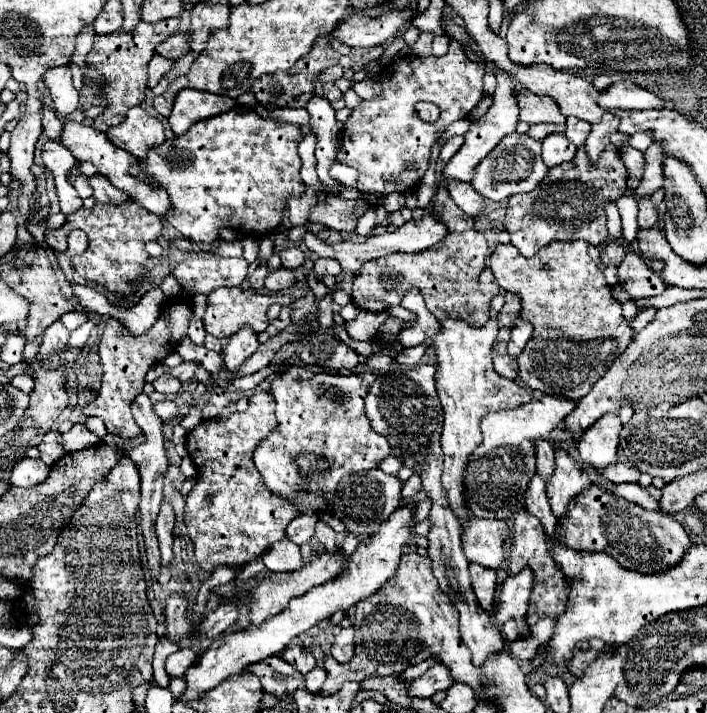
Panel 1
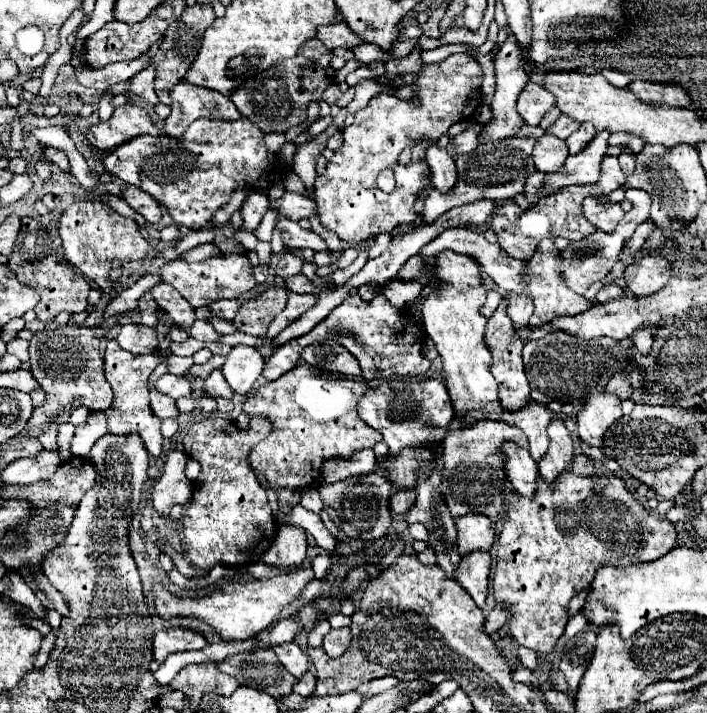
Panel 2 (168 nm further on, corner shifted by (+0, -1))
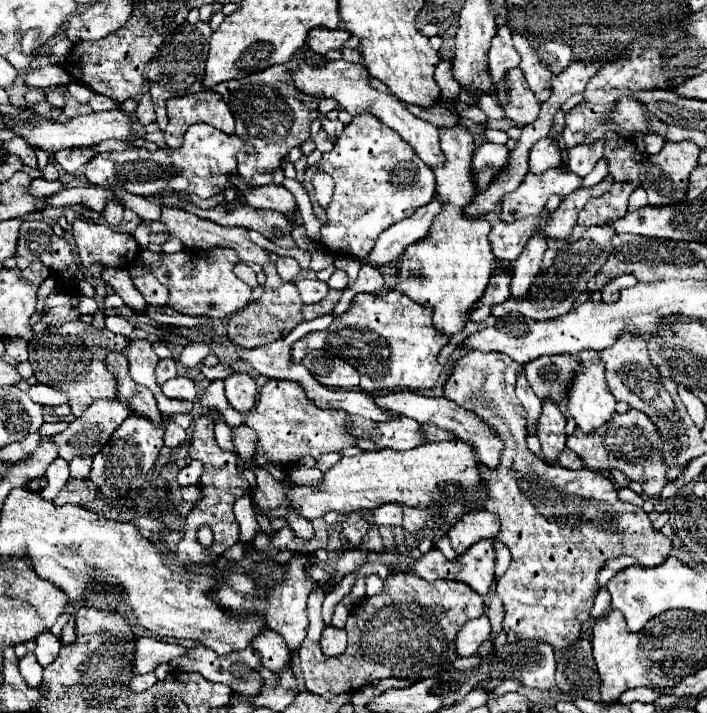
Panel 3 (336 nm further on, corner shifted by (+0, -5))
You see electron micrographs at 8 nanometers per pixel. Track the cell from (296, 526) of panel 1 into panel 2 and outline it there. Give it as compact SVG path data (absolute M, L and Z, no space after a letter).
M284 525L276 535L274 545L264 553L262 559L266 565L274 565L280 569L298 567L306 559L306 549L308 549L306 531L300 527Z

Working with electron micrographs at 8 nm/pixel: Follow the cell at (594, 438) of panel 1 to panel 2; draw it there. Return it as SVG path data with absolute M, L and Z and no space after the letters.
M608 391L592 393L590 397L586 397L586 403L576 417L578 435L588 445L600 447L606 429L620 417L622 417L620 399L614 393Z

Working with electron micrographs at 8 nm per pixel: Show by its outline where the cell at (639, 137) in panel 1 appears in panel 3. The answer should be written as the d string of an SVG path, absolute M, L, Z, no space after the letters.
M602 157L602 159L596 163L596 167L582 179L582 187L592 187L592 185L596 185L598 181L602 181L606 175L608 175L608 167L606 167L606 159Z

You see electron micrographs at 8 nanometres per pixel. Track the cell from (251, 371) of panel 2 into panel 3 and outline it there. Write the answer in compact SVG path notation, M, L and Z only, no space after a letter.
M232 373L230 377L226 377L226 397L230 401L230 405L244 413L250 411L256 403L256 381L252 375L248 373Z

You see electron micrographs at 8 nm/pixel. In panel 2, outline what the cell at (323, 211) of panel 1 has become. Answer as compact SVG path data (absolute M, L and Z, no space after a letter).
M286 191L280 199L270 199L270 209L278 211L280 215L292 219L292 221L300 221L300 219L306 219L310 217L312 213L316 213L316 205L312 199L306 199L304 195L300 193L290 193Z

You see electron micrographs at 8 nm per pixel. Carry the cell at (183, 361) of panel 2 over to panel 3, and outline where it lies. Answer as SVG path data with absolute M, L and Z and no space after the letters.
M192 343L192 345L186 345L184 347L184 353L180 355L180 363L188 369L194 369L200 365L200 361L210 353L208 345L204 343Z

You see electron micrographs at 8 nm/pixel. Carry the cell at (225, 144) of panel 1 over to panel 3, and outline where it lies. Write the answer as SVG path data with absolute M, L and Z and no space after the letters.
M206 123L190 125L184 135L184 143L176 149L160 147L156 151L148 151L144 147L130 147L124 151L100 153L92 157L84 169L86 179L98 187L112 187L118 185L134 195L198 195L202 199L210 199L218 193L224 193L230 177L238 175L238 161L236 155L244 151L254 155L256 149L242 137L226 135L220 129L214 129Z

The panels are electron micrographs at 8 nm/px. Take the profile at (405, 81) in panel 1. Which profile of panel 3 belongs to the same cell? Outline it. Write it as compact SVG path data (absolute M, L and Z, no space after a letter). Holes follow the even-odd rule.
M362 113L346 125L344 133L334 143L334 149L324 153L316 167L306 169L304 185L312 199L314 215L322 221L324 247L360 261L370 255L370 249L382 231L430 203L436 191L432 169L418 159L412 147L404 143L394 129L382 125L372 113ZM316 169L334 179L334 195L328 207L320 207L314 195L312 177Z

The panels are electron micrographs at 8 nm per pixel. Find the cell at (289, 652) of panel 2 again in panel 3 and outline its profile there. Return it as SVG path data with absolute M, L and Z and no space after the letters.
M270 629L262 631L254 639L252 647L262 657L262 665L274 673L282 673L282 669L288 669L292 665L290 649L286 649L286 641L282 641L282 637L278 637L278 633Z

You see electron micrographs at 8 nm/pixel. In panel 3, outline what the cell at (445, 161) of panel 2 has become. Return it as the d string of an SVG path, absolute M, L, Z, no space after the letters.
M298 51L296 57L300 59L300 67L294 75L294 83L300 91L308 93L308 95L324 95L324 97L334 97L342 109L346 109L352 115L360 115L360 113L374 113L384 125L388 125L390 129L394 129L408 145L412 145L414 153L428 165L428 167L436 167L436 165L444 165L446 157L440 149L440 141L438 141L438 127L414 117L394 95L384 95L376 89L372 89L368 85L370 75L366 73L366 67L362 63L348 63L344 59L340 61L324 61L322 65L306 65L302 63L304 55Z

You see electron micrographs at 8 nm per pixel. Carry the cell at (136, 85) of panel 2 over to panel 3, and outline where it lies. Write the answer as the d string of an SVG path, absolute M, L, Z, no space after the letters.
M146 93L146 95L140 99L138 109L136 109L136 115L138 115L138 121L140 121L142 125L148 125L148 123L156 121L154 105L152 105L152 99L150 99L150 95L148 95L148 93Z

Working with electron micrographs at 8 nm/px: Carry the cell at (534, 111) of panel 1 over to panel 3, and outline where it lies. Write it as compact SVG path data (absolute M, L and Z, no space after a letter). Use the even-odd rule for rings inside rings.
M510 69L506 75L508 75L508 83L502 81L500 89L498 89L500 103L506 111L506 117L516 123L522 123L522 125L536 121L536 117L540 113L540 101L528 89L524 75L520 73L520 69ZM504 91L510 93L510 103L504 103Z

